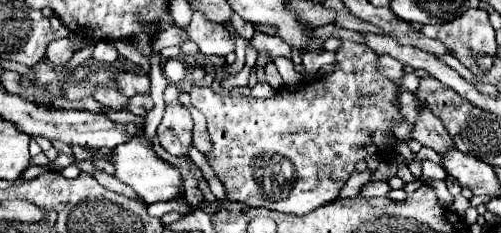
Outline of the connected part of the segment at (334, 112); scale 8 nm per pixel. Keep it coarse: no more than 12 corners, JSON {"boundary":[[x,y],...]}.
{"boundary":[[341,39],[271,99],[189,89],[229,201],[305,215],[391,157],[395,83]]}

